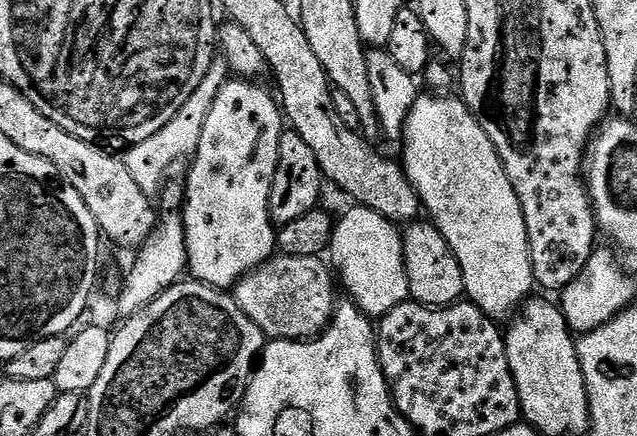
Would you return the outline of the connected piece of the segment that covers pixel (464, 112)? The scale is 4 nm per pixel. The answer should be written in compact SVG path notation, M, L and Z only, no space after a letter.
M444 92L427 93L417 97L404 122L404 171L418 192L421 207L438 232L442 232L462 268L467 301L473 302L488 318L507 319L519 310L521 302L534 290L522 204L506 176L504 162L490 136L486 136L482 124L478 124L464 99L459 96L447 98L449 95Z

